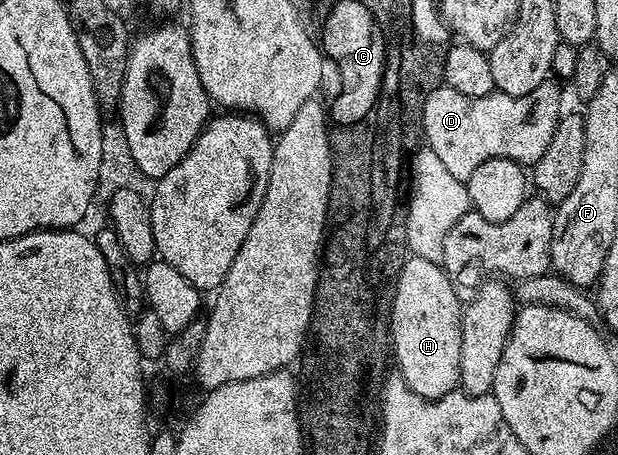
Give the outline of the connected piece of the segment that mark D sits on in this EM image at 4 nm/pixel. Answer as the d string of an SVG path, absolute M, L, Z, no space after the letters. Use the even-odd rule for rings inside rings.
M553 78L545 79L524 97L505 95L497 89L484 97L464 97L464 93L456 93L451 87L438 88L437 95L429 96L426 126L448 173L465 181L486 159L511 159L523 165L540 161L564 111L562 91L557 85Z

